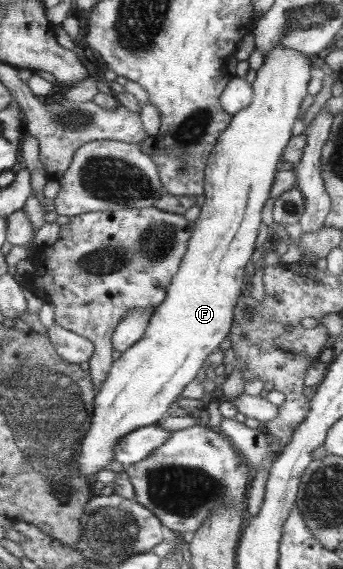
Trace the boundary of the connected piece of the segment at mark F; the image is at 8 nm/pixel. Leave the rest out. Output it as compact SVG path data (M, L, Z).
M286 46L271 47L263 62L255 71L252 103L233 116L231 124L220 136L206 172L205 197L195 230L190 240L187 255L182 260L179 272L168 288L167 299L154 311L147 332L139 343L122 353L115 361L104 383L98 391L96 411L92 427L84 438L79 468L83 475L93 480L95 475L116 459L116 445L123 437L148 425L156 425L168 415L168 408L182 391L196 379L206 359L218 351L220 343L229 337L234 325L235 307L242 290L246 288L246 265L256 249L256 232L260 225L260 210L268 199L270 185L274 181L276 165L281 160L284 147L289 145L290 129L300 113L300 103L308 95L306 85L310 81L310 57Z

